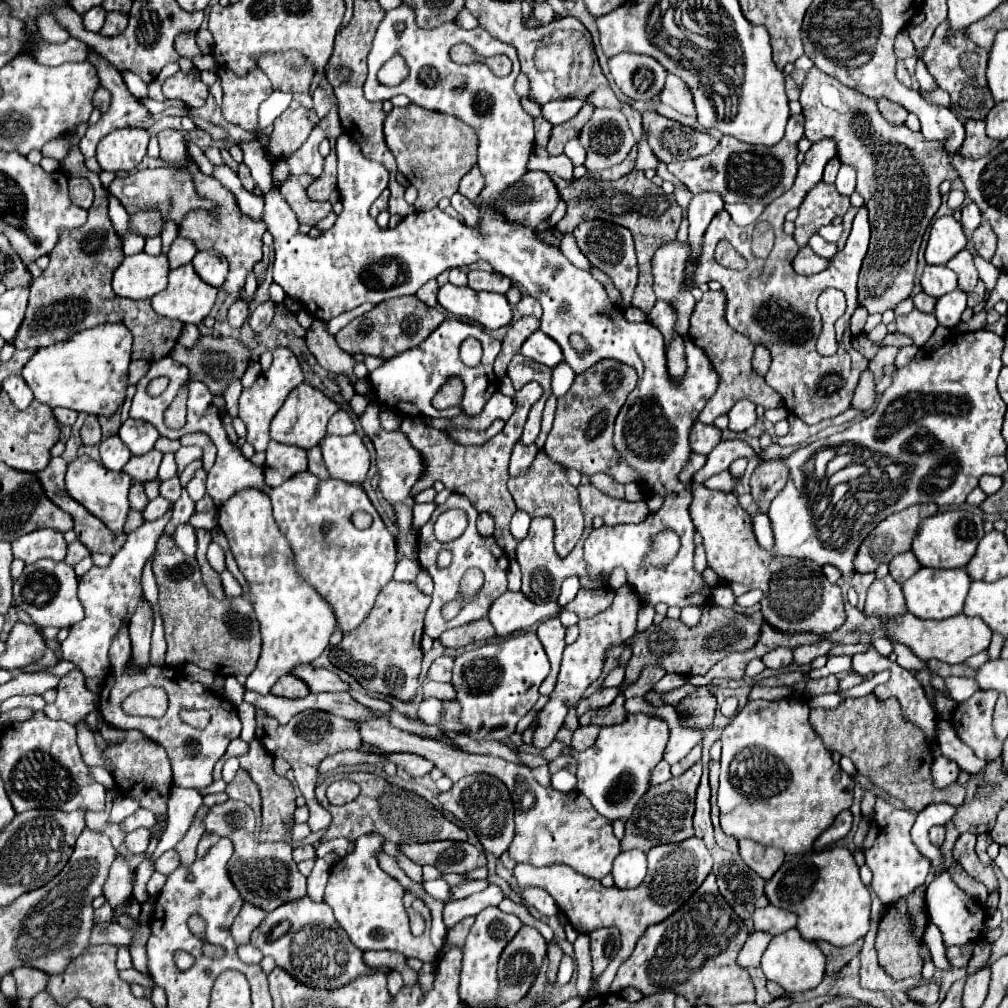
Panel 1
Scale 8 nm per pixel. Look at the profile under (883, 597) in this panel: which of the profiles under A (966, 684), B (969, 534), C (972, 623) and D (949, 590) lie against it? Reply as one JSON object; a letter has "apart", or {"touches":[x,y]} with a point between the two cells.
{"A":"apart","B":"apart","C":{"touches":[895,617]},"D":{"touches":[904,598]}}

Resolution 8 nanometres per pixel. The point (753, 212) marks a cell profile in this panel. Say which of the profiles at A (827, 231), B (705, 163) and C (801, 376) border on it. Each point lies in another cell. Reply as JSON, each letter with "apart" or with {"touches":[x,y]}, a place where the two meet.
{"A":"apart","B":{"touches":[747,203]},"C":{"touches":[735,222]}}

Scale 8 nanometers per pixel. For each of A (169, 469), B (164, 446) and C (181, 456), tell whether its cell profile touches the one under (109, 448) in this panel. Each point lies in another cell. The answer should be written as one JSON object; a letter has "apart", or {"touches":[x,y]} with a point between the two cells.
{"A":"apart","B":"apart","C":"apart"}

